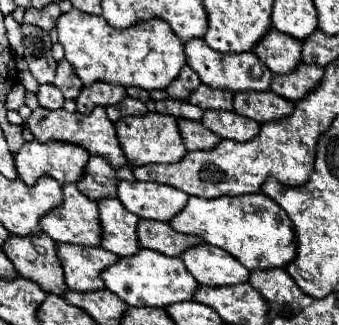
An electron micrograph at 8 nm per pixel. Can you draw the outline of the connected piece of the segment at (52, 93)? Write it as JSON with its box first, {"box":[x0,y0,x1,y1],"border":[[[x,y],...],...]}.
{"box":[37,85,65,109],"border":[[[41,85],[37,97],[39,97],[39,105],[47,109],[59,109],[63,107],[63,101],[65,101],[63,93],[55,89],[55,85]]]}

